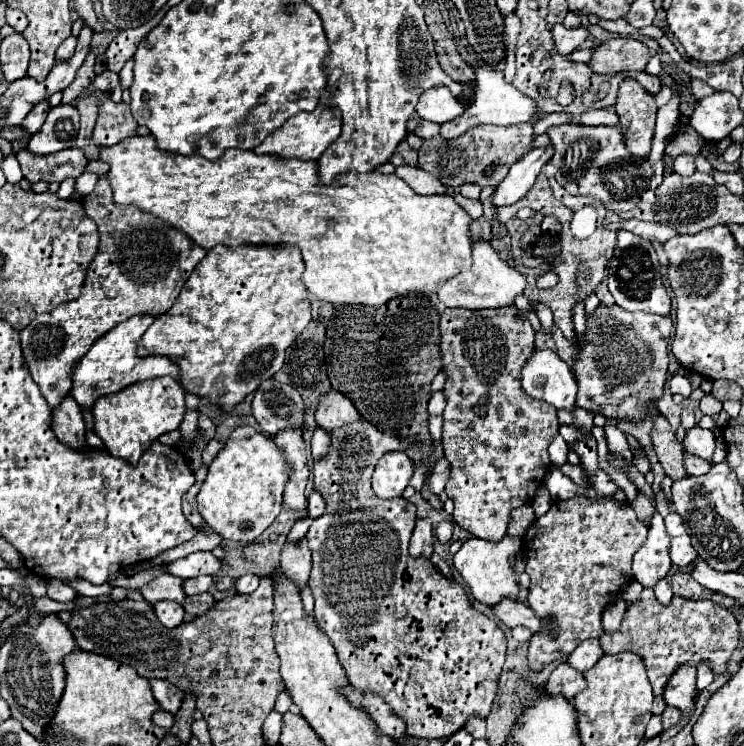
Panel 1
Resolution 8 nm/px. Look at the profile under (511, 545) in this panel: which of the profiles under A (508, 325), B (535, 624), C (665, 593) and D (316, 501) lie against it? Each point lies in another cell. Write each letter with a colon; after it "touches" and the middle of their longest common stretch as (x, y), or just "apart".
A: touches (487, 539)
B: touches (503, 599)
C: apart
D: apart

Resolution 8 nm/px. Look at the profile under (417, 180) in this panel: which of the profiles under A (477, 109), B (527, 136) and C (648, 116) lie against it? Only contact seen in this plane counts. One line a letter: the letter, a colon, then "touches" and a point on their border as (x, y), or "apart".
A: apart
B: touches (432, 175)
C: apart

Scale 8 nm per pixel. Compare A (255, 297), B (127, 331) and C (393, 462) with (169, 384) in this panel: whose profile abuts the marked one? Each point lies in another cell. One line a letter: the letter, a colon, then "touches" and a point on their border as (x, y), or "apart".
A: touches (180, 386)
B: touches (131, 385)
C: apart

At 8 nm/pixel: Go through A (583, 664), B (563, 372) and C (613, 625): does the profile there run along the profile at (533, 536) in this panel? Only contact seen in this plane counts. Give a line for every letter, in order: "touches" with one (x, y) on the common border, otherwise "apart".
A: touches (580, 643)
B: apart
C: touches (602, 613)

